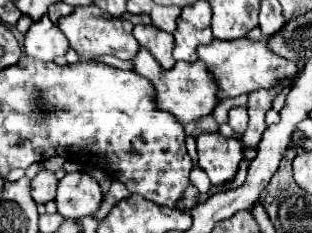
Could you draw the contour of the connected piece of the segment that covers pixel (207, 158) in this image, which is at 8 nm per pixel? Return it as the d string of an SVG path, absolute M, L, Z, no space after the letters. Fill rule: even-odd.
M201 133L197 139L199 165L213 185L231 181L243 159L243 147L237 139L227 139L219 133Z

